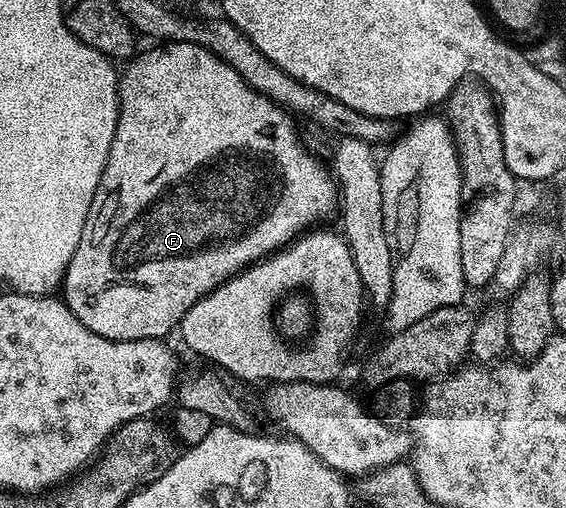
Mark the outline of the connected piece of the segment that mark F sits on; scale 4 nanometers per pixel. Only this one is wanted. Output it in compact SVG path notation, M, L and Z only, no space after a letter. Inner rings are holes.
M183 42L157 43L153 45L154 49L149 49L146 53L138 52L124 67L119 77L117 90L119 91L119 119L115 127L115 139L111 139L111 151L107 155L107 163L103 167L103 175L99 179L99 187L95 191L95 199L91 199L91 211L87 215L87 223L83 227L83 235L79 247L75 251L75 255L69 261L69 266L65 269L63 278L63 300L65 306L73 312L75 319L79 319L79 323L83 323L83 327L87 327L89 331L95 331L95 335L103 335L103 339L111 339L112 341L134 341L135 339L165 339L168 333L178 328L183 319L183 315L187 315L187 311L196 301L203 295L207 295L215 287L219 287L223 282L232 277L234 273L240 273L247 265L252 265L254 261L260 261L263 257L277 252L285 245L288 245L294 237L306 232L310 227L316 226L324 217L334 216L335 210L339 205L339 193L335 188L335 182L331 176L330 170L325 169L308 153L307 150L301 149L301 145L297 142L297 129L293 126L294 118L290 116L285 109L268 98L257 93L220 57L213 54L209 49L203 46L192 45Z

